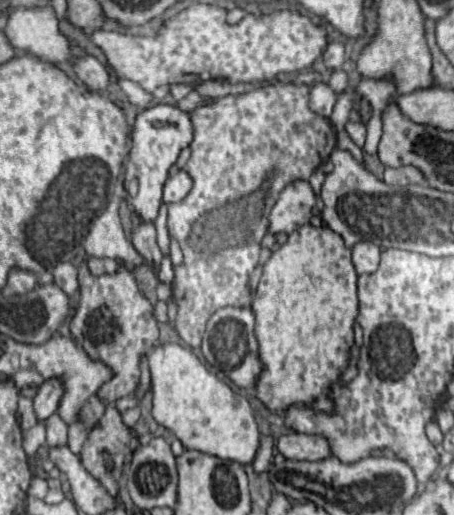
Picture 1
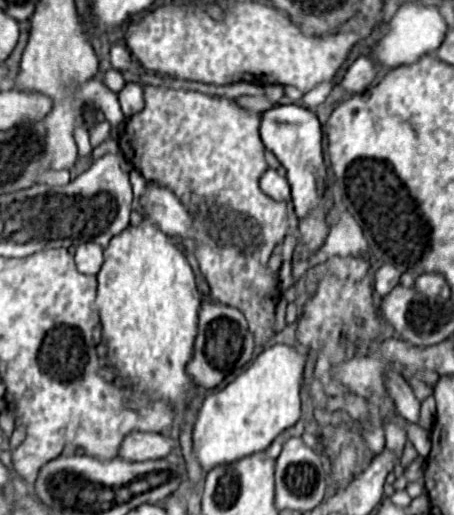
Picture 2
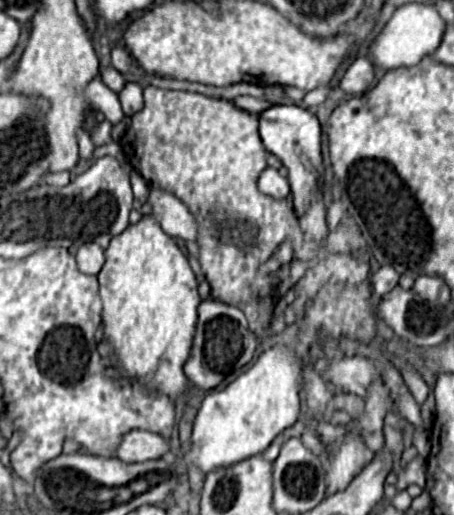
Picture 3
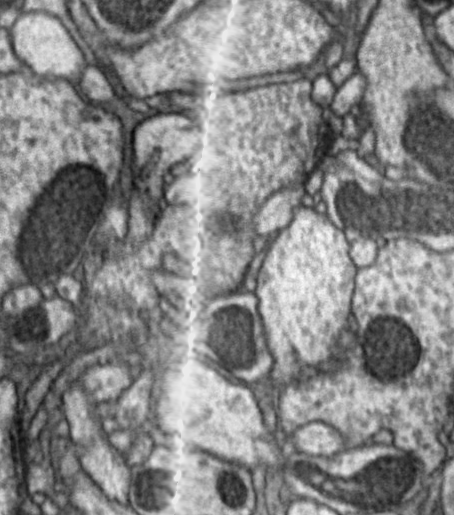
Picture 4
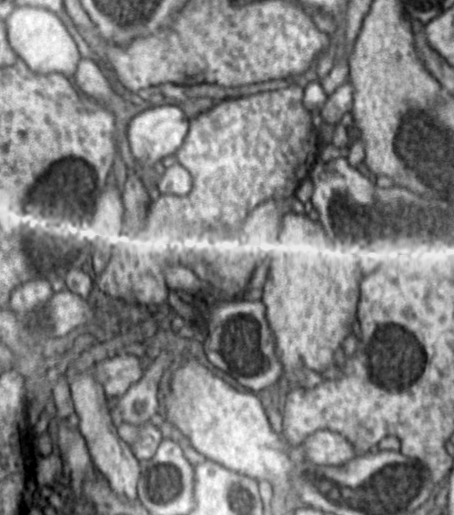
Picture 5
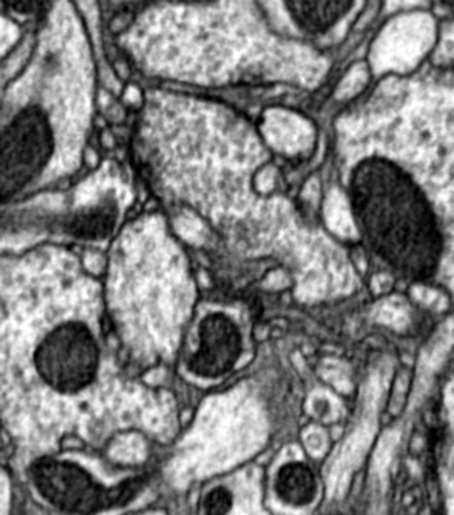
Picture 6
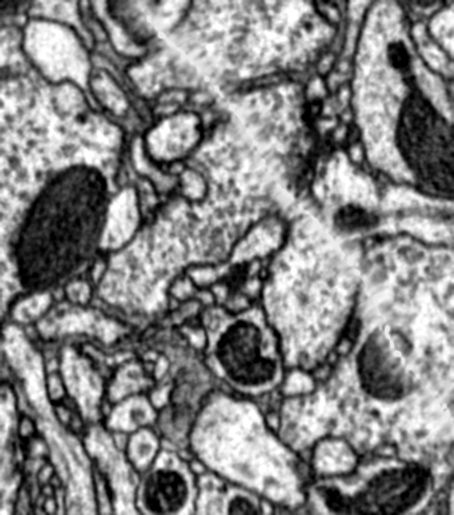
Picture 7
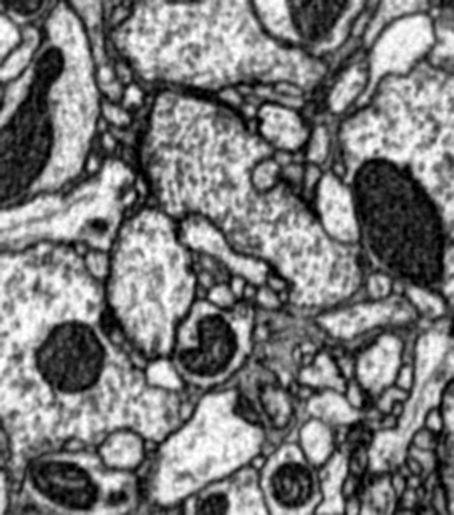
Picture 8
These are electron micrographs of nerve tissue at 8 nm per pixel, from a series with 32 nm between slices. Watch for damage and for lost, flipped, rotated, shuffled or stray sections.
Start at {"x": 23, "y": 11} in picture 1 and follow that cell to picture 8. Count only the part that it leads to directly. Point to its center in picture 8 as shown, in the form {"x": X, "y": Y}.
{"x": 401, "y": 43}

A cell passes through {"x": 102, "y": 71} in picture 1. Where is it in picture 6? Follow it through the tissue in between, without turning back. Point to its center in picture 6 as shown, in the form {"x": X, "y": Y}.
{"x": 355, "y": 80}

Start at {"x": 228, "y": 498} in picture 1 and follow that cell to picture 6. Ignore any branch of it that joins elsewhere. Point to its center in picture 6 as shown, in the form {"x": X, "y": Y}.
{"x": 235, "y": 503}

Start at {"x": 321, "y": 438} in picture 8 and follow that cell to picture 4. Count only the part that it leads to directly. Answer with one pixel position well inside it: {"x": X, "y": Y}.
{"x": 140, "y": 451}

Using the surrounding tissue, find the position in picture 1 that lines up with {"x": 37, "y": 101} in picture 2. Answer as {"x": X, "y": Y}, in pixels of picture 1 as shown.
{"x": 416, "y": 101}

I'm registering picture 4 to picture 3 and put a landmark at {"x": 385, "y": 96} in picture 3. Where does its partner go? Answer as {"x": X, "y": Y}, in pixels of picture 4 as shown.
{"x": 67, "y": 103}

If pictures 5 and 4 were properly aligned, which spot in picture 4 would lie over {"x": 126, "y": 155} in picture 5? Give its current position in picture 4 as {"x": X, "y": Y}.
{"x": 132, "y": 162}

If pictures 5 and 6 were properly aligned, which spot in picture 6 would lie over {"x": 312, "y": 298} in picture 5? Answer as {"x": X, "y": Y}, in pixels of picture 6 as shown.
{"x": 148, "y": 298}

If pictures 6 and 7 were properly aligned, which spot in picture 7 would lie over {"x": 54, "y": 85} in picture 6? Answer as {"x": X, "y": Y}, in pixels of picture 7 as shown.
{"x": 394, "y": 77}

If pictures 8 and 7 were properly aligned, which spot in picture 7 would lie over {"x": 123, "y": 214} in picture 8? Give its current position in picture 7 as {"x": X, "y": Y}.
{"x": 323, "y": 208}

